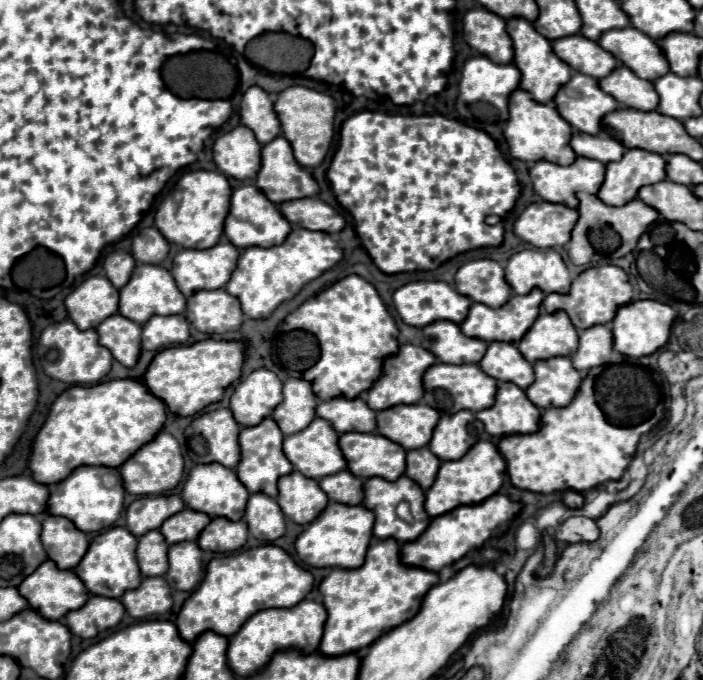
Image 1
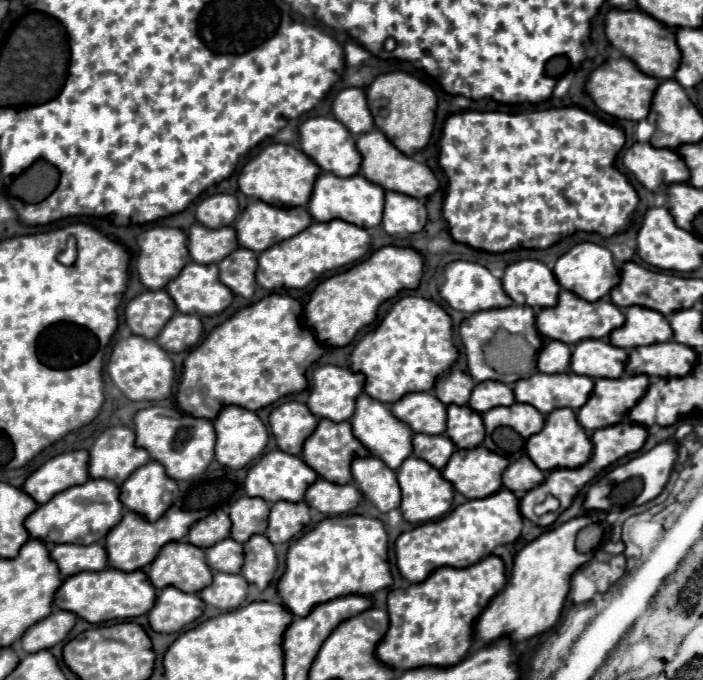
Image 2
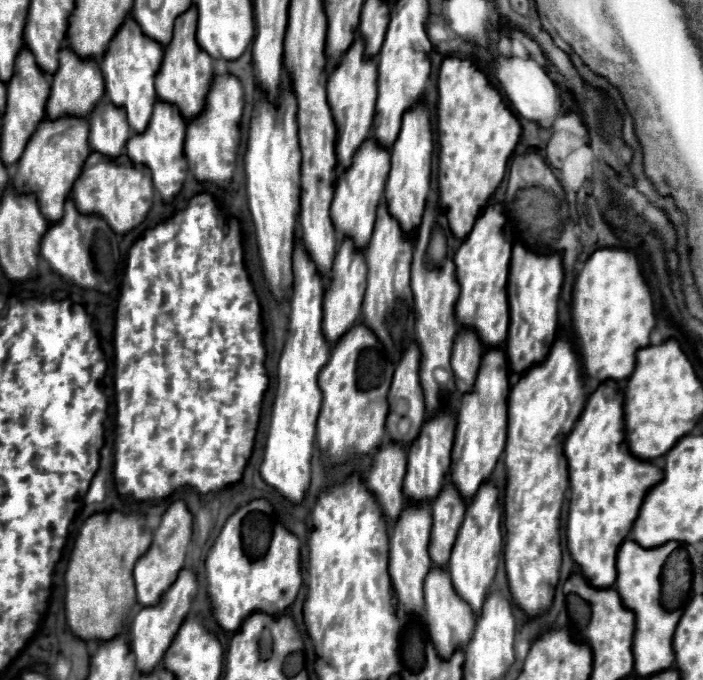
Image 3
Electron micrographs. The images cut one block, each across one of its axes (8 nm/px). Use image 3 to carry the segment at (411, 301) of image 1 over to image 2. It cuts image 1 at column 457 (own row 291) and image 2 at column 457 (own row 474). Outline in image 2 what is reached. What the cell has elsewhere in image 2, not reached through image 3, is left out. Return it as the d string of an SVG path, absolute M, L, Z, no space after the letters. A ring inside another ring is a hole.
M458 260L446 266L444 270L444 284L440 286L440 296L454 308L466 314L472 312L480 312L480 310L488 310L488 308L506 308L512 304L512 298L504 292L500 280L496 276L490 274L488 268L476 264L476 262L466 262L466 260Z

